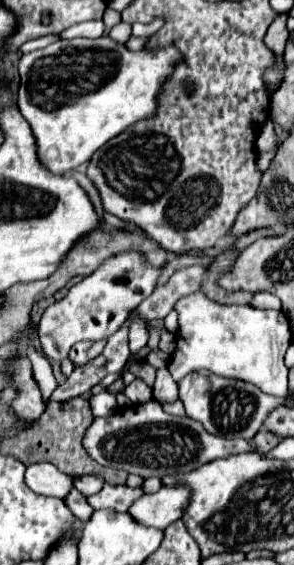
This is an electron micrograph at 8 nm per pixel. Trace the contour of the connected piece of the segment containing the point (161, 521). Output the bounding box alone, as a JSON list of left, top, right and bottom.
[129,486,191,530]

